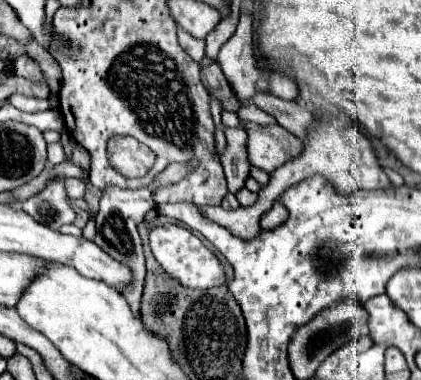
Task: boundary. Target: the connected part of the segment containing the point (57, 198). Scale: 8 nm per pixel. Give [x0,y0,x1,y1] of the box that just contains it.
[22,181,76,229]

